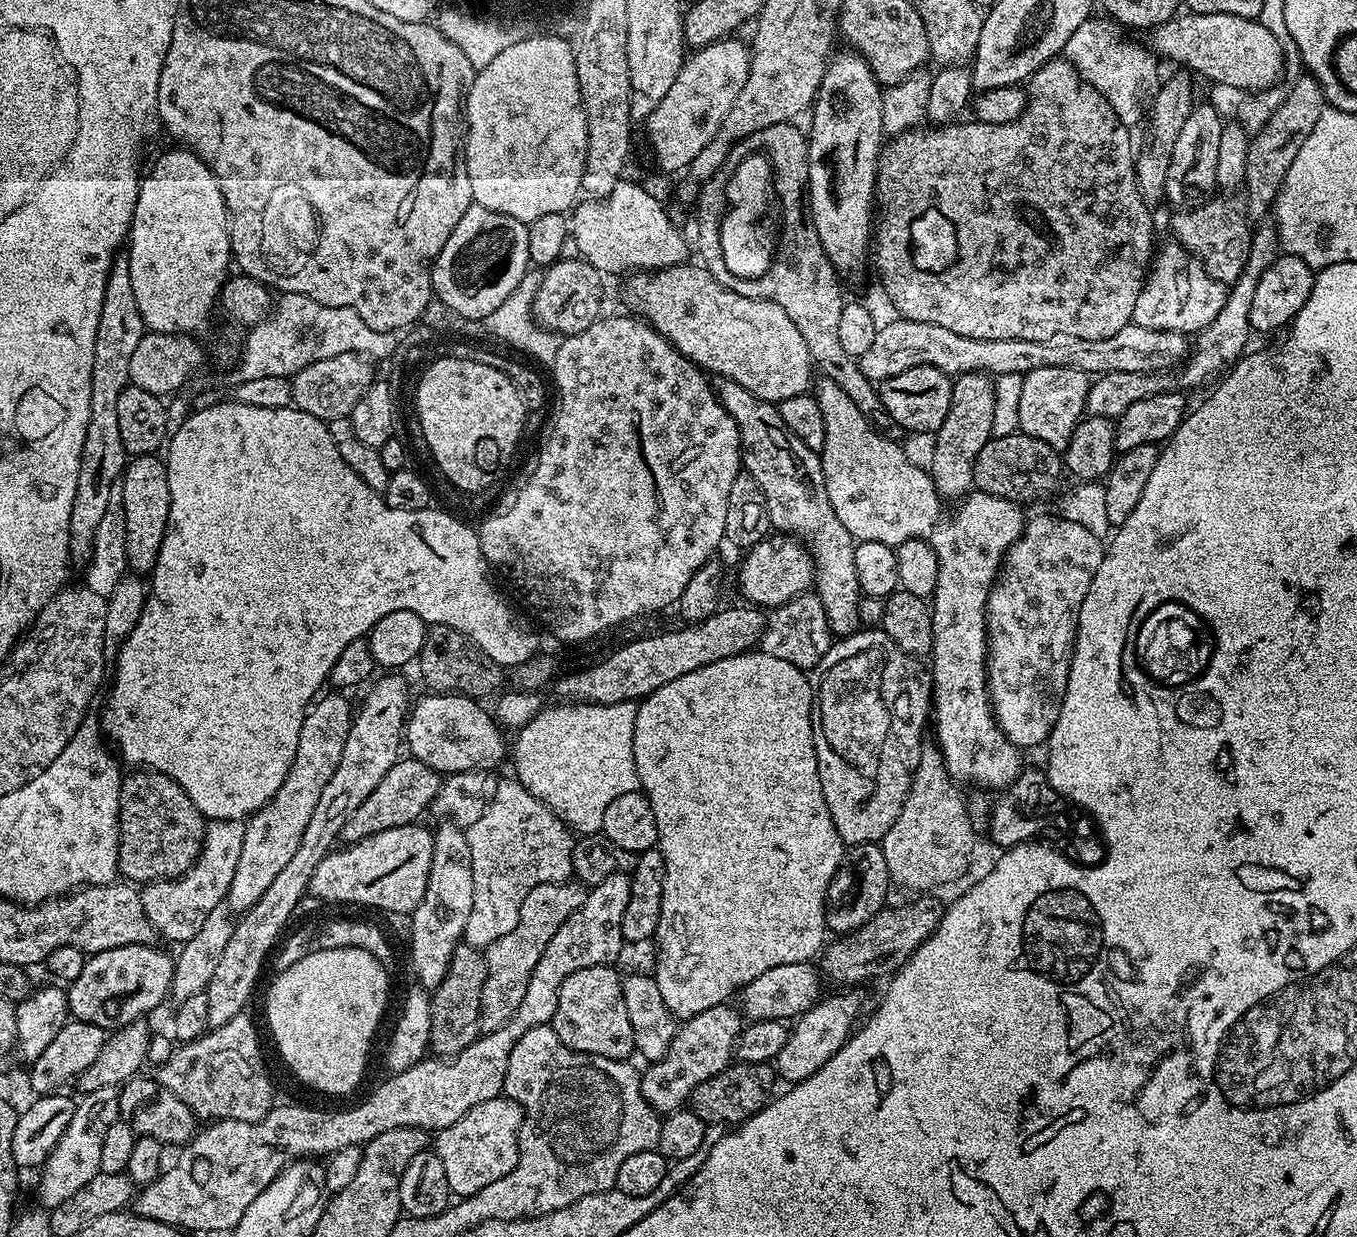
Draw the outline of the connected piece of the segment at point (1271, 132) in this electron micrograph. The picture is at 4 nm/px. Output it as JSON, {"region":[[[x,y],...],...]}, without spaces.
{"region":[[[1303,74],[1292,84],[1292,89],[1283,93],[1280,104],[1265,124],[1249,139],[1246,172],[1242,192],[1248,195],[1246,215],[1249,221],[1259,222],[1273,211],[1276,195],[1284,186],[1284,179],[1297,157],[1302,144],[1309,137],[1326,107],[1324,91],[1310,74]]]}

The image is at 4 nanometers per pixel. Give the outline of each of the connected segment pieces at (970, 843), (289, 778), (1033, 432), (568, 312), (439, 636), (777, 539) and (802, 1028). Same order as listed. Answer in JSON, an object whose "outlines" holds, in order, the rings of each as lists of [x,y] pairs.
{"outlines":[[[[925,743],[906,802],[882,841],[889,881],[913,892],[930,892],[969,871],[968,859],[976,848],[976,832],[968,817],[968,804],[960,792],[961,785],[946,770],[939,747]]],[[[339,691],[329,693],[329,696],[321,695],[304,713],[298,750],[286,774],[286,782],[282,782],[278,794],[274,794],[270,803],[247,817],[238,870],[234,870],[234,882],[230,882],[226,897],[227,907],[233,913],[243,914],[254,907],[286,862],[294,858],[298,842],[302,842],[302,834],[306,834],[306,826],[314,815],[314,806],[318,806],[318,798],[322,790],[326,790],[326,782],[330,782],[334,770],[338,770],[338,762],[342,762],[342,750],[350,734],[354,704],[352,708],[351,702],[344,697],[347,695]]],[[[1042,366],[1042,370],[1025,372],[1023,377],[1022,394],[1018,398],[1019,431],[1054,449],[1067,448],[1088,406],[1088,373],[1062,366]]],[[[561,258],[549,265],[541,275],[539,292],[533,304],[533,313],[538,315],[540,326],[563,337],[582,333],[594,321],[601,319],[604,280],[600,271],[583,258]]],[[[433,624],[429,627],[426,634],[426,642],[422,646],[418,657],[418,665],[420,664],[420,672],[424,675],[424,680],[429,684],[429,689],[435,690],[437,693],[460,693],[462,696],[473,698],[483,698],[491,692],[499,693],[505,687],[504,684],[504,668],[492,656],[487,656],[485,649],[477,644],[468,636],[462,635],[458,630],[454,630],[448,624]]],[[[772,534],[761,544],[747,549],[744,565],[740,568],[740,592],[747,603],[759,606],[764,610],[780,608],[786,602],[805,595],[813,587],[816,579],[816,563],[812,560],[812,553],[796,537],[787,534]]],[[[859,991],[837,992],[840,992],[837,996],[825,995],[816,1001],[815,1006],[795,1017],[786,1046],[782,1046],[774,1061],[774,1071],[781,1081],[785,1080],[785,1085],[800,1084],[810,1078],[810,1074],[818,1074],[818,1070],[822,1070],[822,1066],[826,1066],[826,1062],[830,1062],[830,1058],[838,1054],[840,1047],[852,1035],[857,1023],[856,1015],[860,1012],[860,996],[856,993]]]]}

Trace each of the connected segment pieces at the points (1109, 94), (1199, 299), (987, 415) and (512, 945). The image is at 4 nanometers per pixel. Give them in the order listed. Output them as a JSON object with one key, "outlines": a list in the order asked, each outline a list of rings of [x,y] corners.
{"outlines":[[[[1101,16],[1088,17],[1074,30],[1063,55],[1080,72],[1085,83],[1094,86],[1110,102],[1117,120],[1125,127],[1132,128],[1142,116],[1140,96],[1149,92],[1159,83],[1159,57],[1149,47],[1128,42],[1122,38],[1123,31],[1114,20]]],[[[1169,242],[1150,265],[1144,286],[1138,294],[1138,302],[1134,302],[1132,323],[1146,326],[1150,330],[1174,330],[1185,334],[1198,334],[1214,318],[1218,318],[1218,310],[1226,306],[1229,285],[1218,282],[1218,278],[1210,278],[1206,274],[1204,262],[1198,256],[1186,251],[1182,245]]],[[[967,372],[952,380],[952,401],[942,426],[934,434],[932,444],[932,480],[941,497],[963,498],[973,491],[972,475],[975,459],[994,435],[994,380],[983,372]]],[[[569,878],[557,884],[534,886],[534,890],[526,894],[526,902],[522,902],[522,910],[518,914],[518,926],[514,926],[510,934],[502,934],[502,938],[486,950],[488,973],[480,1003],[481,1029],[500,1028],[516,1013],[522,998],[526,998],[526,986],[530,982],[530,974],[534,974],[534,966],[538,966],[538,958],[542,958],[542,950],[550,946],[550,938],[558,934],[562,922],[566,922],[582,902],[586,902],[588,893],[587,887]]]]}

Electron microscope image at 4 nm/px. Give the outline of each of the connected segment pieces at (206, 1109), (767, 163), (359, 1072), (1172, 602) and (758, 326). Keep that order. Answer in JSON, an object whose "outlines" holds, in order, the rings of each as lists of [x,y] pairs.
{"outlines":[[[[248,1014],[236,1016],[226,1022],[226,1026],[213,1028],[188,1044],[180,1044],[155,1071],[154,1079],[166,1086],[170,1094],[178,1094],[178,1098],[204,1122],[258,1122],[274,1107],[272,1080],[268,1077],[268,1068],[260,1053],[260,1040]]],[[[763,154],[735,161],[732,177],[726,180],[728,206],[720,222],[720,245],[726,270],[738,278],[753,280],[763,274],[776,258],[778,228],[768,215],[774,212],[772,162]]],[[[316,948],[294,962],[294,966],[279,969],[275,974],[276,981],[268,988],[268,1028],[289,1070],[302,1083],[332,1096],[358,1087],[368,1064],[368,1051],[372,1048],[376,1027],[388,1004],[389,969],[383,968],[374,954],[361,948]]],[[[1170,598],[1158,602],[1155,606],[1147,607],[1139,615],[1139,619],[1134,621],[1134,626],[1127,628],[1124,648],[1127,651],[1127,657],[1131,659],[1132,666],[1140,674],[1140,677],[1143,677],[1143,681],[1153,684],[1153,687],[1159,692],[1183,693],[1185,688],[1198,682],[1212,661],[1217,661],[1216,649],[1218,645],[1217,624],[1208,621],[1204,613],[1201,613],[1200,608],[1194,606],[1193,602]]],[[[696,262],[640,270],[627,280],[628,300],[640,304],[639,315],[705,373],[738,382],[769,402],[805,395],[813,387],[814,365],[806,338],[772,300],[734,294]]]]}

